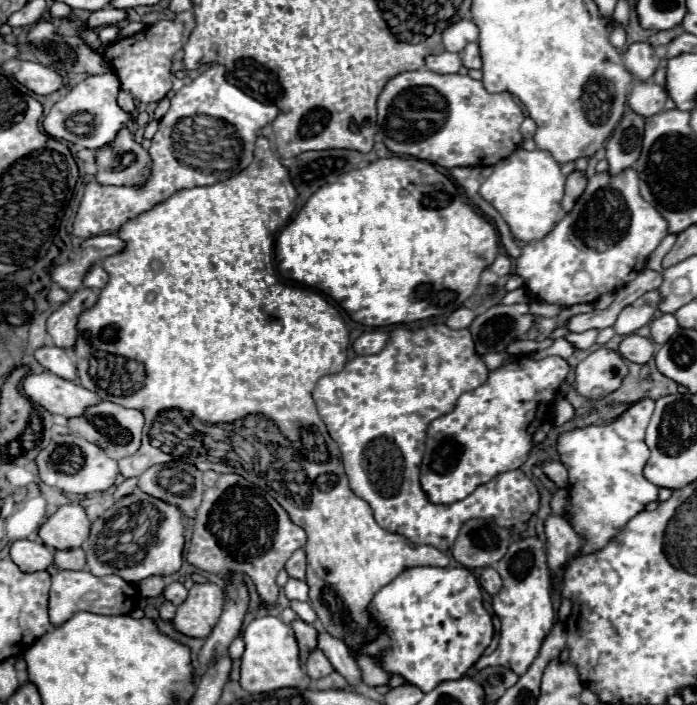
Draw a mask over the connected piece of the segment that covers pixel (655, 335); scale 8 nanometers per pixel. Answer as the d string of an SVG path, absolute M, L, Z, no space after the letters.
M660 315L650 323L650 337L664 345L678 331L678 321L674 315Z

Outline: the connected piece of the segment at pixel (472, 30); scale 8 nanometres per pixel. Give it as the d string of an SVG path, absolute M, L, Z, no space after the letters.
M458 21L442 33L444 49L450 53L460 53L468 43L478 41L478 27L472 21Z

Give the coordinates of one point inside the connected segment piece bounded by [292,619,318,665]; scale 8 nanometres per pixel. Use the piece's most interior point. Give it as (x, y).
(305, 634)

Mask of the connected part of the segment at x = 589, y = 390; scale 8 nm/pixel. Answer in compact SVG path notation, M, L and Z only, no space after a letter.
M600 347L576 367L576 391L588 399L598 399L616 391L626 375L624 357L614 349Z

